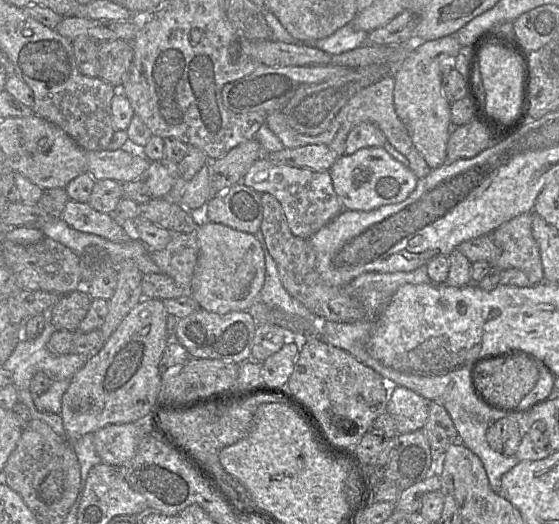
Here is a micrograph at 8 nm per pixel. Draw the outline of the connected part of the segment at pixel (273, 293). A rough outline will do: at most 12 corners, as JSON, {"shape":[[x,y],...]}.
{"shape":[[262,248],[266,273],[259,300],[307,320],[317,317],[285,289]]}

